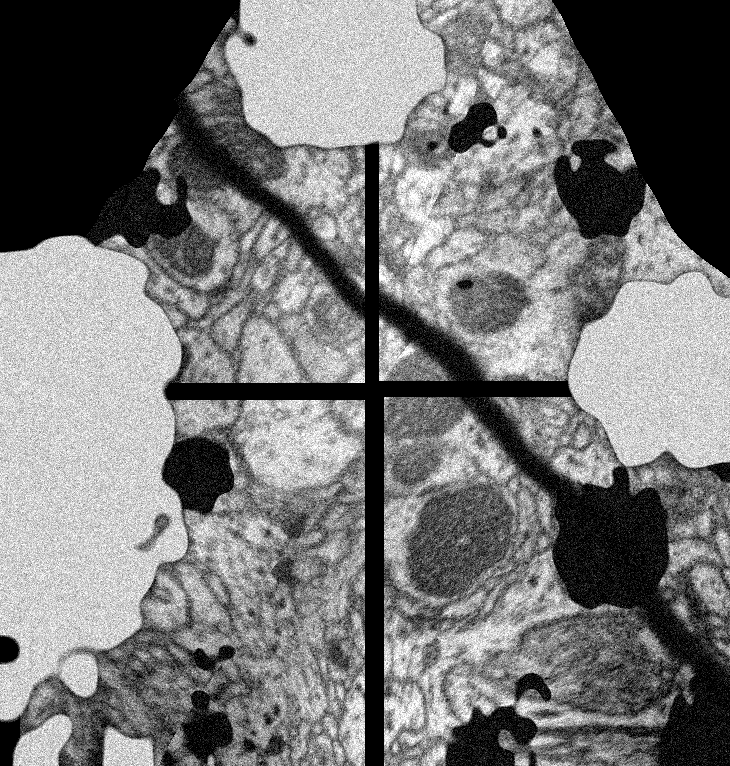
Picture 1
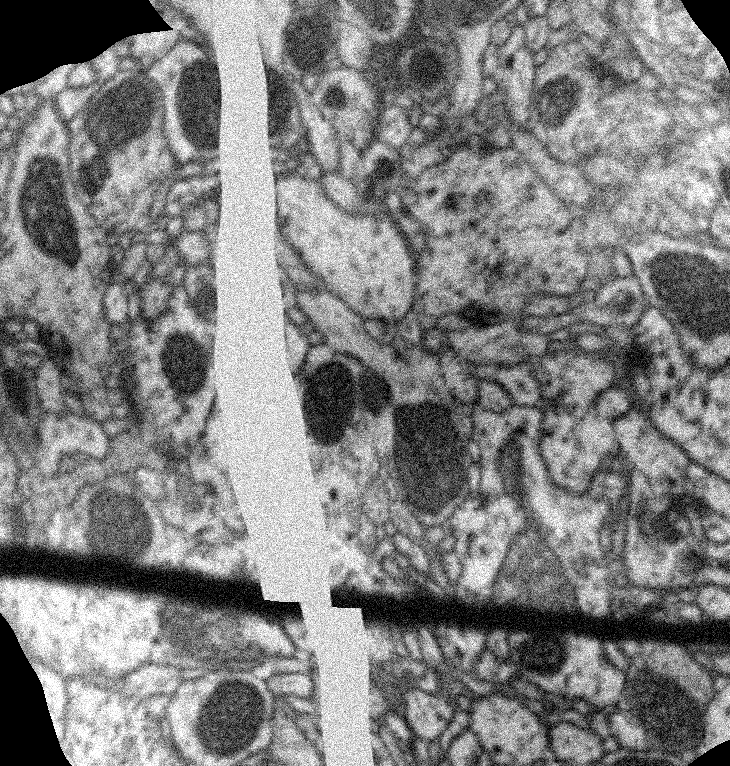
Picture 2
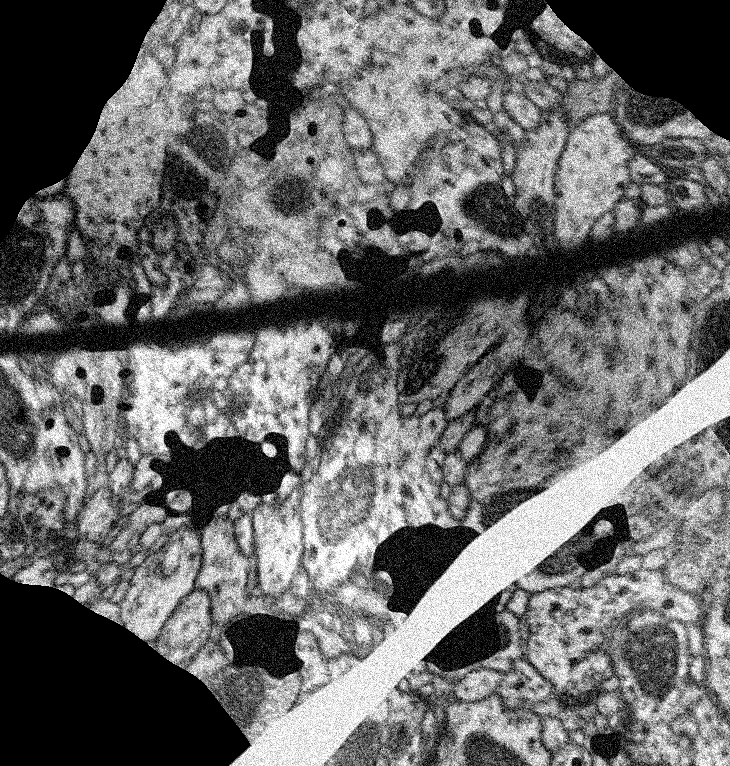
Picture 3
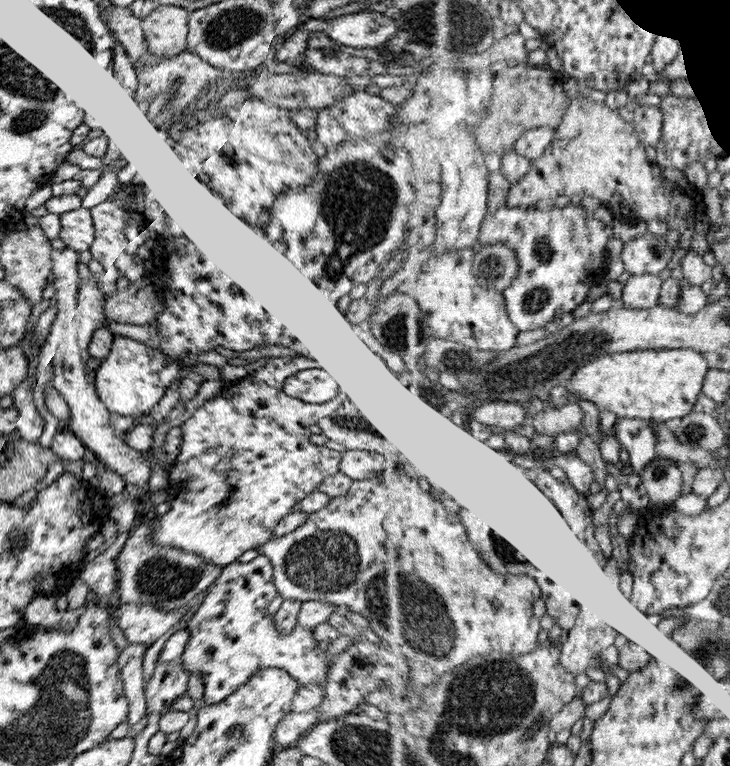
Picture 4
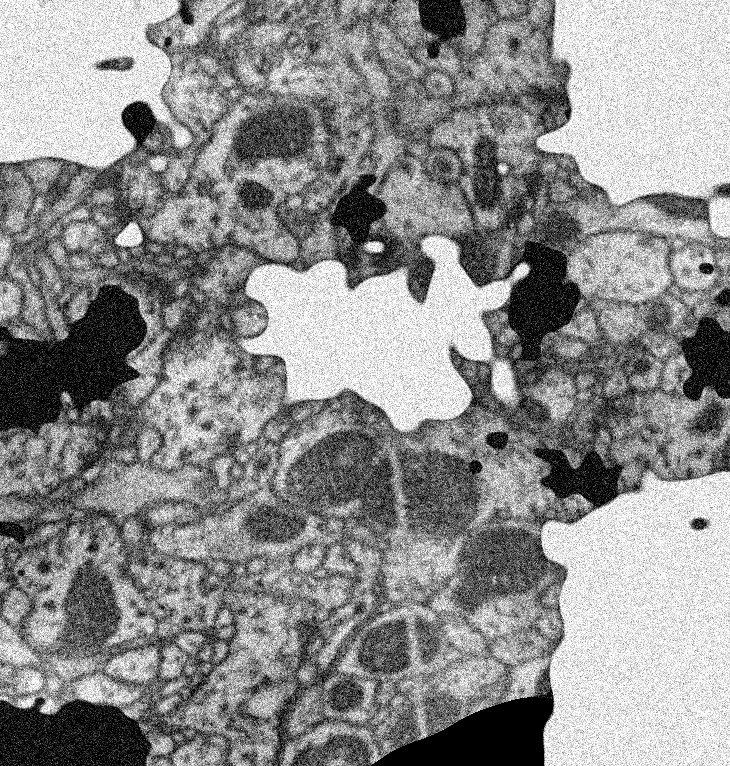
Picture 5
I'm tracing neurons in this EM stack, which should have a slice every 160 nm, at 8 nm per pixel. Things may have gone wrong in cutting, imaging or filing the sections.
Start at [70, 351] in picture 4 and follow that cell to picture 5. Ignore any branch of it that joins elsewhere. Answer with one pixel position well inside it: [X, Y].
[43, 172]

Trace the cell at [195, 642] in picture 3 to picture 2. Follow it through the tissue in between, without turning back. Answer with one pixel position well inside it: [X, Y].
[575, 747]

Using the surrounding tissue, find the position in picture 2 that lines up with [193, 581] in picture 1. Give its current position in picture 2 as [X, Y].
[524, 158]

